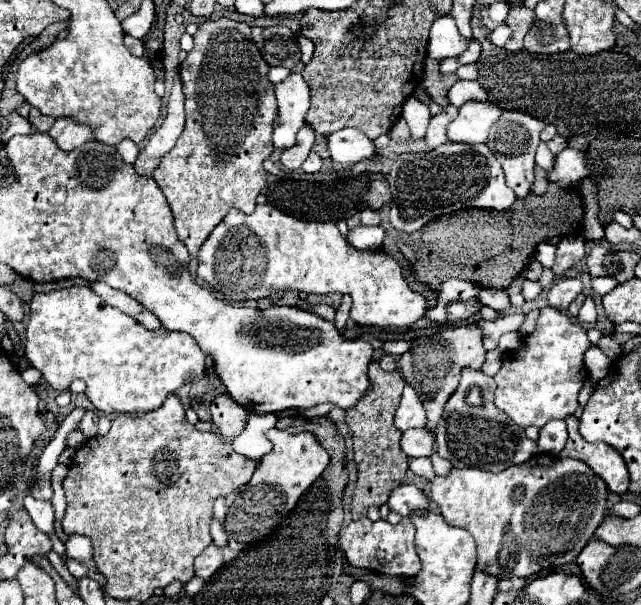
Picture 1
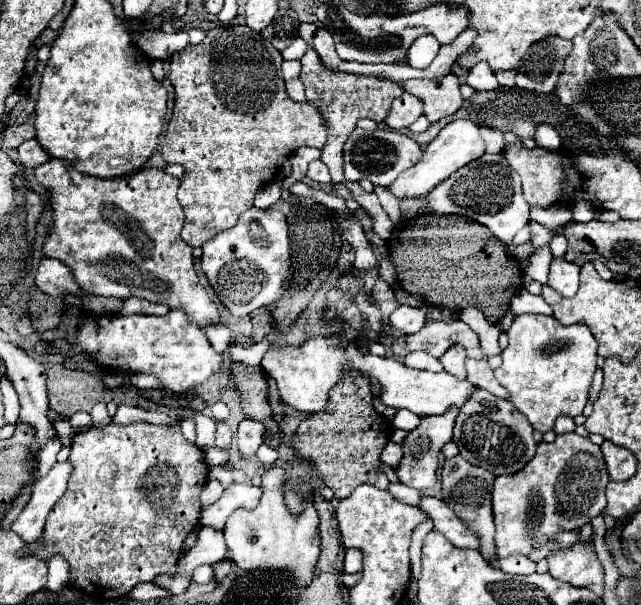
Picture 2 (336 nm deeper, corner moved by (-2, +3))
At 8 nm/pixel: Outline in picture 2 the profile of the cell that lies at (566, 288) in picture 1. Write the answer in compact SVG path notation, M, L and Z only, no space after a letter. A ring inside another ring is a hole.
M553 259L547 285L563 297L573 297L579 287L579 265L565 259Z

